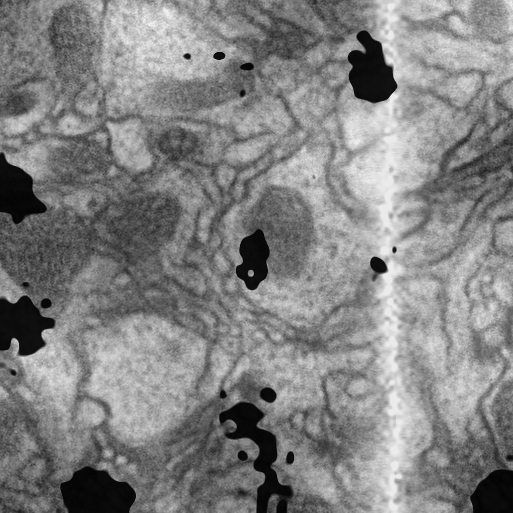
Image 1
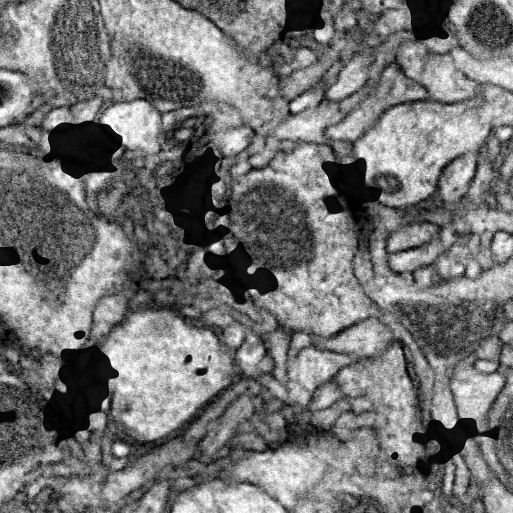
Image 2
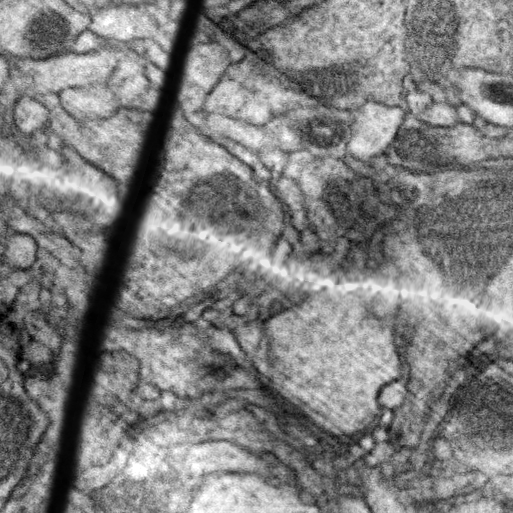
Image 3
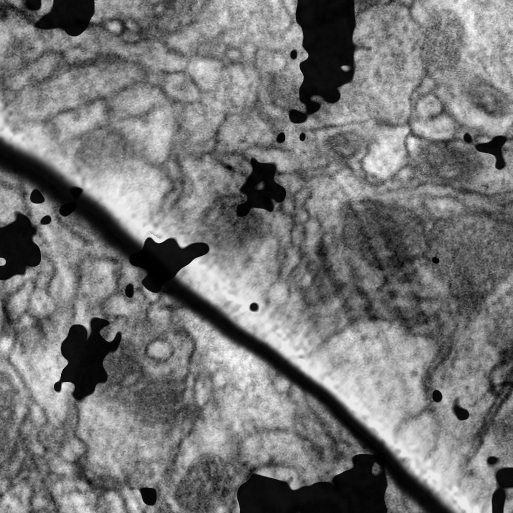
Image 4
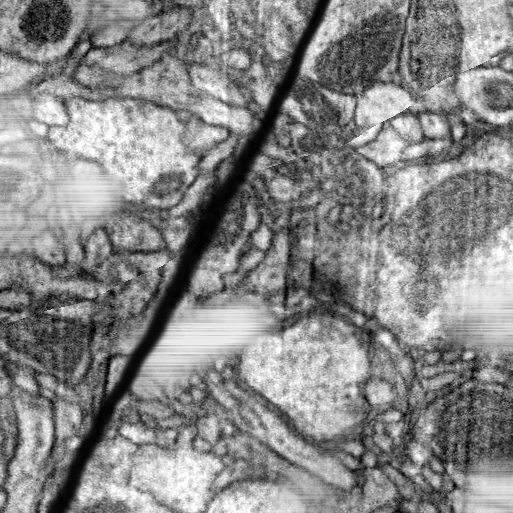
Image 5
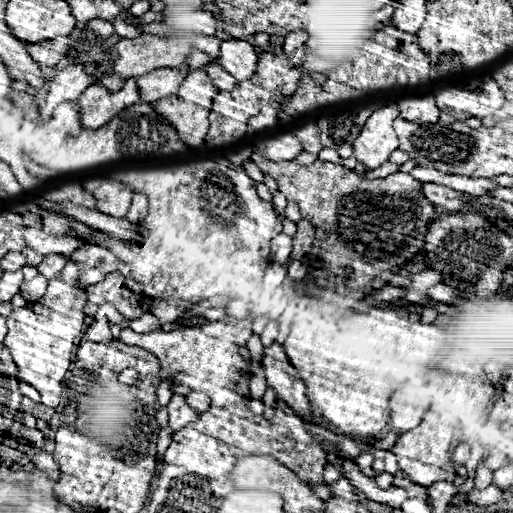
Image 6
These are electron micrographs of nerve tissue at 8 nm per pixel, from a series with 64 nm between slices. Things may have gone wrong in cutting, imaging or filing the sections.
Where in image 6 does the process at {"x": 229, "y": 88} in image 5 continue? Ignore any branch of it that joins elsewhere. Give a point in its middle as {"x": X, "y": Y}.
{"x": 163, "y": 83}

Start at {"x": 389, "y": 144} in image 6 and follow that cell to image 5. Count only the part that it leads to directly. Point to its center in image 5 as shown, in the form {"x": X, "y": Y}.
{"x": 385, "y": 106}

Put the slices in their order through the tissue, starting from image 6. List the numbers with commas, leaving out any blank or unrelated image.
6, 4, 1, 3, 2, 5

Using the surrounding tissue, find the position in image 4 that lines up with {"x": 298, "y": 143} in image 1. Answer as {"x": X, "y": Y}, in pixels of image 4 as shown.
{"x": 213, "y": 152}

